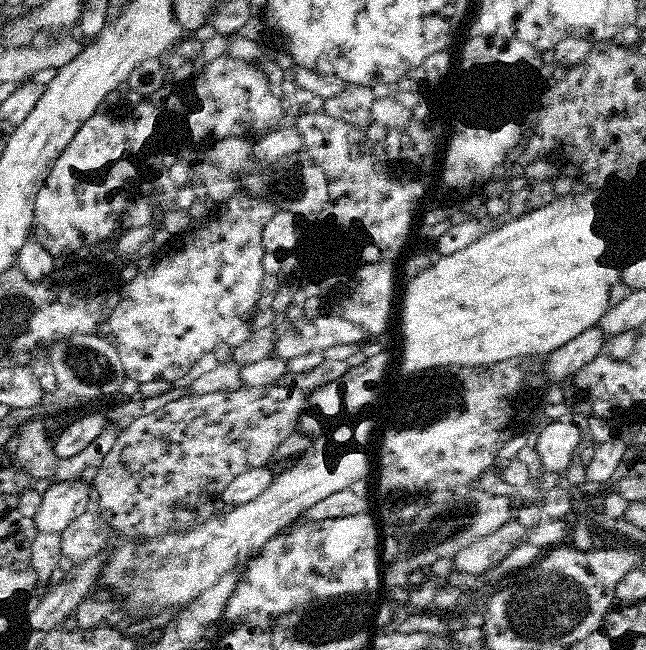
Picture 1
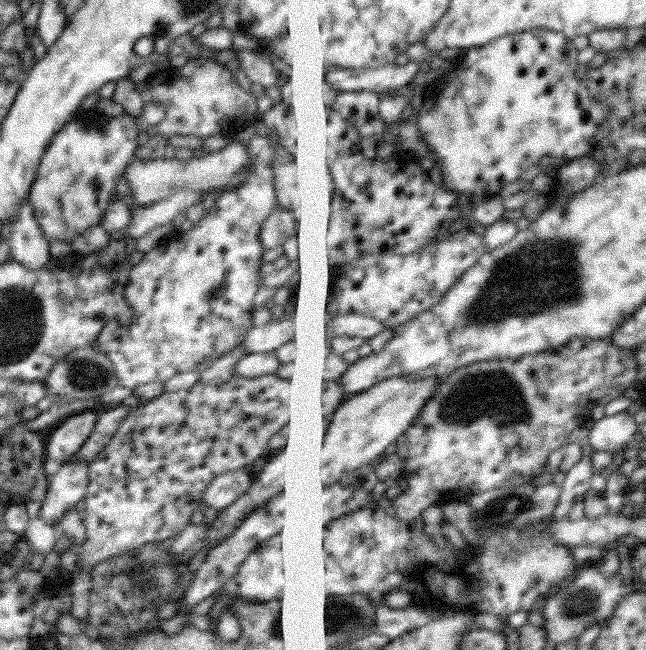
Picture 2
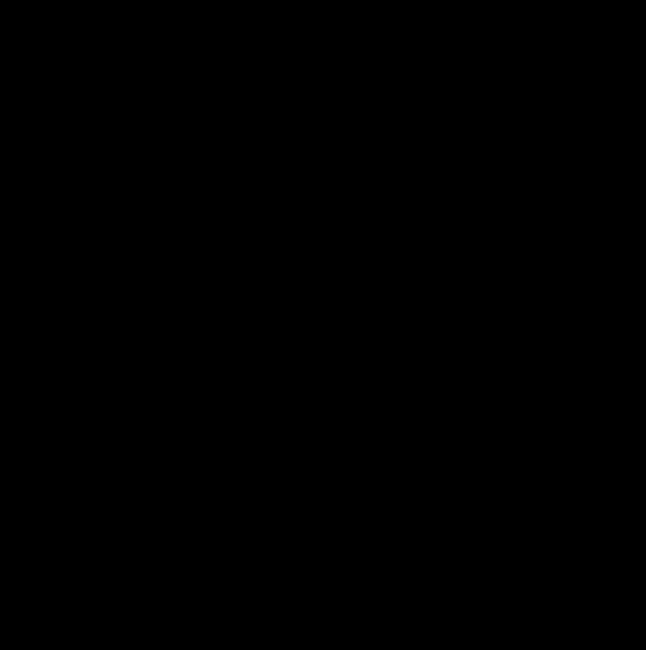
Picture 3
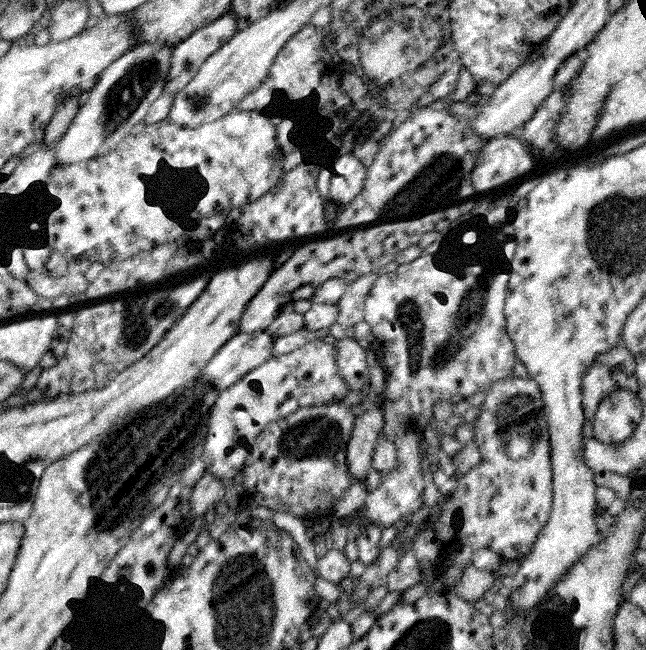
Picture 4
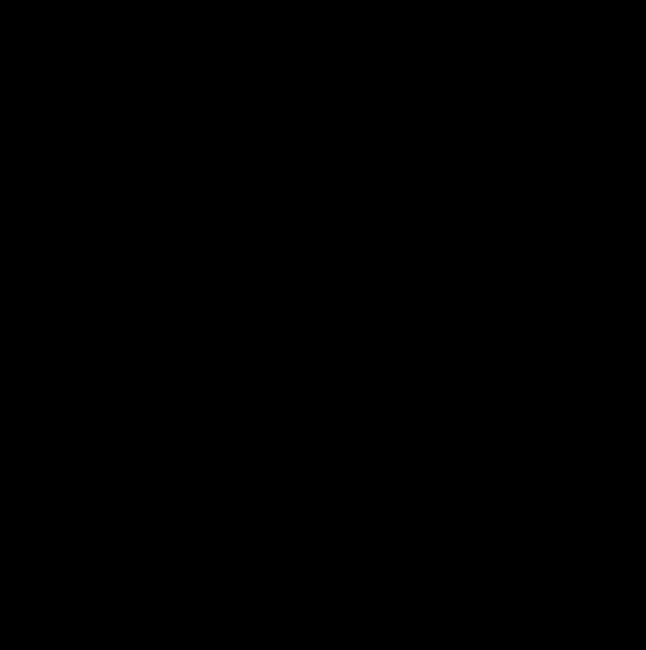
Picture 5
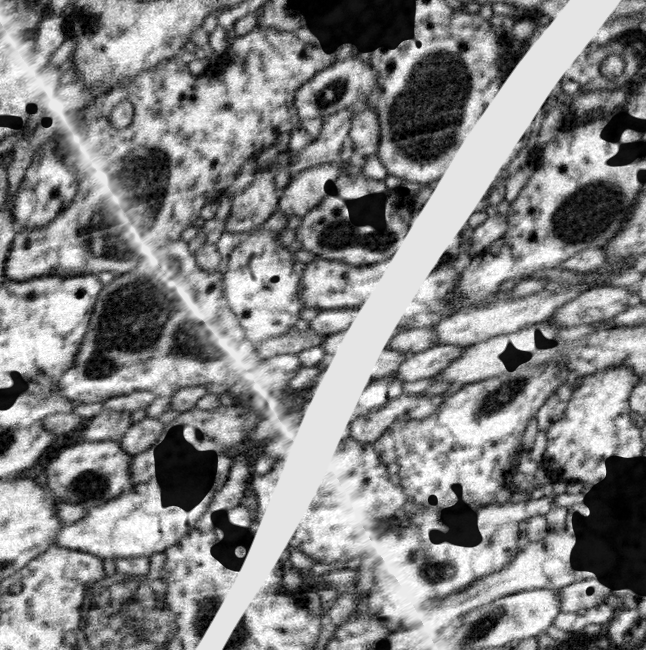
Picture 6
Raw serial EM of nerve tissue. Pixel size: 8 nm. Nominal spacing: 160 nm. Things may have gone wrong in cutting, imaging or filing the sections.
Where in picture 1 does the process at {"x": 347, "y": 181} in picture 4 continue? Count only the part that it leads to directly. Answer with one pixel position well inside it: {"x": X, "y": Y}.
{"x": 245, "y": 488}

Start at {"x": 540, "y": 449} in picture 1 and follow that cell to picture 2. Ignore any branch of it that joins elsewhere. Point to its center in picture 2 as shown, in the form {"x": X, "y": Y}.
{"x": 611, "y": 433}

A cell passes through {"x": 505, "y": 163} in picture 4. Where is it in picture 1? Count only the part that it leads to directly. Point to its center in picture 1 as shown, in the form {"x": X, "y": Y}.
{"x": 64, "y": 502}

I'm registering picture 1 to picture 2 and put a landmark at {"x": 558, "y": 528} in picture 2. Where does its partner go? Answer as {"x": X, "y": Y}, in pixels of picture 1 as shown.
{"x": 523, "y": 531}

